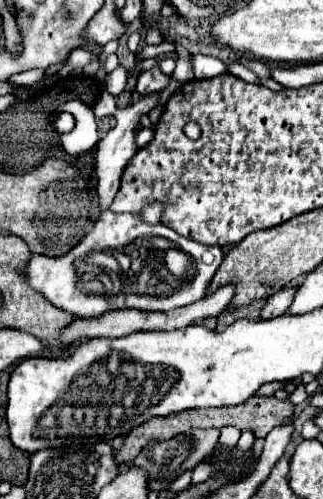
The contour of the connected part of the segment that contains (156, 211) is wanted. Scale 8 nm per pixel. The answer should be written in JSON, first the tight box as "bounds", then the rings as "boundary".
{"bounds":[138,202,166,224],"boundary":[[[150,202],[146,204],[138,216],[146,222],[146,224],[162,224],[162,214],[166,210],[166,204],[160,204],[160,202]]]}

